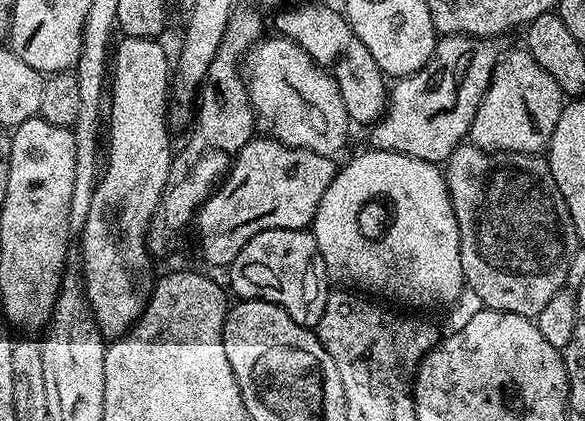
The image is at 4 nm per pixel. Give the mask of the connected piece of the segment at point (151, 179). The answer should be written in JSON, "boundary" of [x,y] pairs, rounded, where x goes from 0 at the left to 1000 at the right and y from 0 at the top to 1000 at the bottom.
{"boundary":[[[241,88],[205,90],[203,114],[193,121],[193,185],[186,197],[186,254],[190,245],[190,352],[183,359],[183,399],[174,399],[149,513],[142,520],[142,561],[135,568],[135,596],[142,603],[138,651],[149,696],[149,727],[162,755],[162,770],[178,808],[195,810],[215,796],[244,748],[258,708],[262,608],[251,596],[250,549],[256,525],[274,499],[274,473],[289,420],[296,371],[289,304],[289,140],[272,93]]]}

